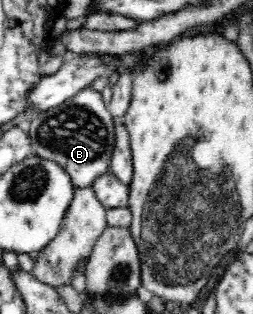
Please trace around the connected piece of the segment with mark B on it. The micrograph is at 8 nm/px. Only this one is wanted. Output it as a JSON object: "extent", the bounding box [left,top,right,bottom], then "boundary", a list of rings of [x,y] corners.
{"extent":[26,87,114,188],"boundary":[[[92,87],[78,92],[78,94],[62,102],[60,106],[41,112],[34,116],[26,126],[26,135],[30,141],[32,154],[44,159],[54,161],[60,165],[75,187],[84,188],[92,186],[96,178],[108,172],[112,150],[114,148],[114,122],[109,109],[106,109],[102,101],[102,94],[93,90]]]}

